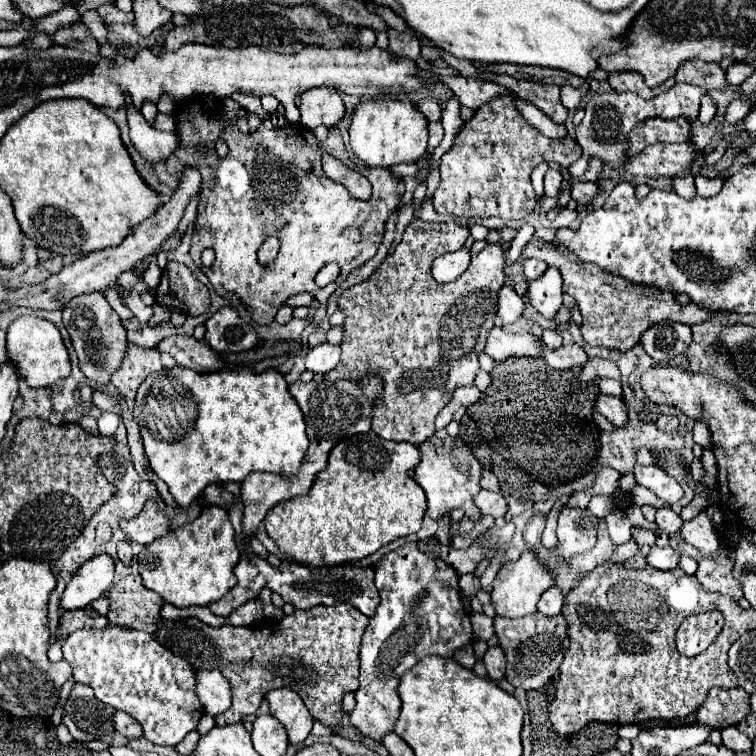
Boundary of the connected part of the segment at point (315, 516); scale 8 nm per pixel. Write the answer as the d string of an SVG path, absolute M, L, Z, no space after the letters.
M368 431L332 447L328 467L314 479L310 491L278 503L268 511L264 527L280 551L308 567L332 567L358 561L380 547L412 535L426 513L426 495L408 475L420 451L412 443L396 443Z

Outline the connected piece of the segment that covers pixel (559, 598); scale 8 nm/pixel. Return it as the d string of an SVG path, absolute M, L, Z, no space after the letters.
M550 587L548 591L542 593L542 599L538 601L538 611L542 615L558 615L562 611L562 605L564 605L564 595L558 587Z

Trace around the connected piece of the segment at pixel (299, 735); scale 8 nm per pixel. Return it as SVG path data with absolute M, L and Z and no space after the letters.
M280 687L270 691L266 699L270 703L270 713L286 727L290 743L302 743L310 735L312 715L306 709L304 701L298 697L298 693L288 687Z

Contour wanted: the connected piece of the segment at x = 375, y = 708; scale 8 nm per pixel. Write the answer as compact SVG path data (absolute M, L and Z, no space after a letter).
M416 543L386 553L374 571L380 607L362 635L360 689L350 723L360 735L382 741L394 729L400 711L400 677L426 655L454 657L460 647L472 643L472 625L460 598L458 573L444 561L434 561L418 551Z

